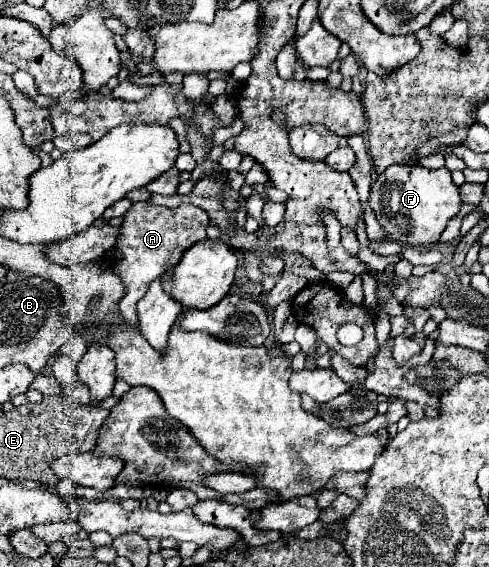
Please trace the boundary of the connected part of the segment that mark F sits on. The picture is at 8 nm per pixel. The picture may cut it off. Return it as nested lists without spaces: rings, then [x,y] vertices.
[[[389,166],[389,170],[379,174],[371,184],[369,204],[389,240],[415,246],[437,244],[449,220],[459,214],[463,202],[447,168],[431,170],[423,166]]]

